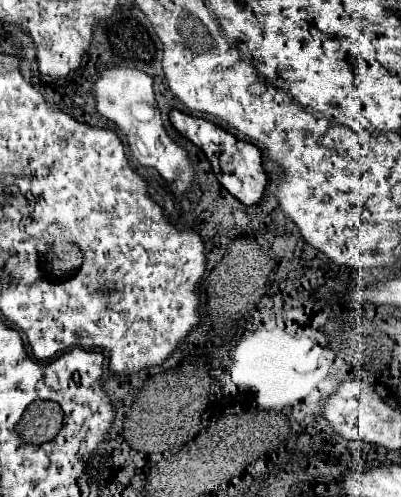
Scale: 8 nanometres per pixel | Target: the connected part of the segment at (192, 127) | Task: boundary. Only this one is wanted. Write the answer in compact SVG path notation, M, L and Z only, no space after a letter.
M178 109L170 111L170 121L172 125L186 137L190 139L196 147L200 147L206 157L210 159L218 181L244 205L260 205L266 199L266 187L270 183L270 175L264 171L264 163L262 163L262 151L246 141L236 139L232 133L224 131L222 127L214 125L212 121L200 119L200 117L192 117L186 115Z

